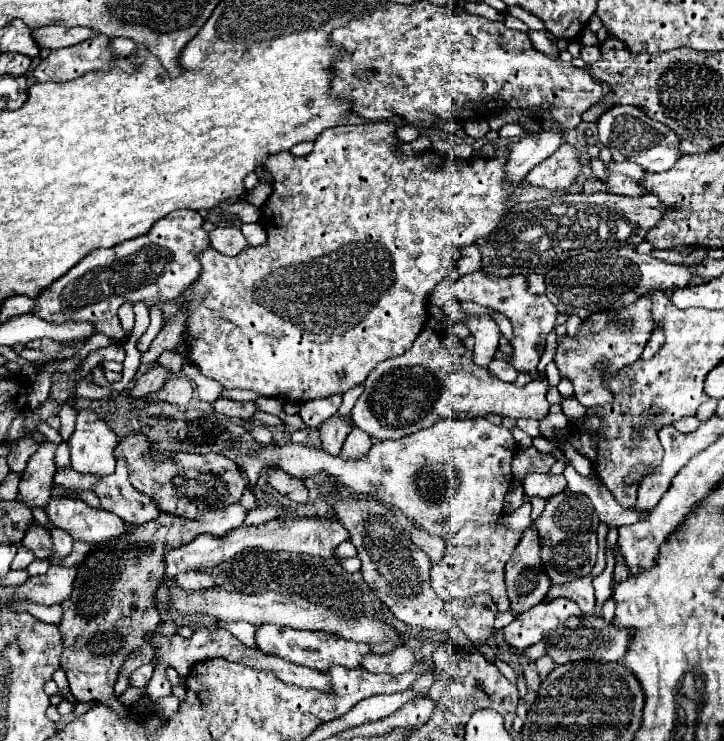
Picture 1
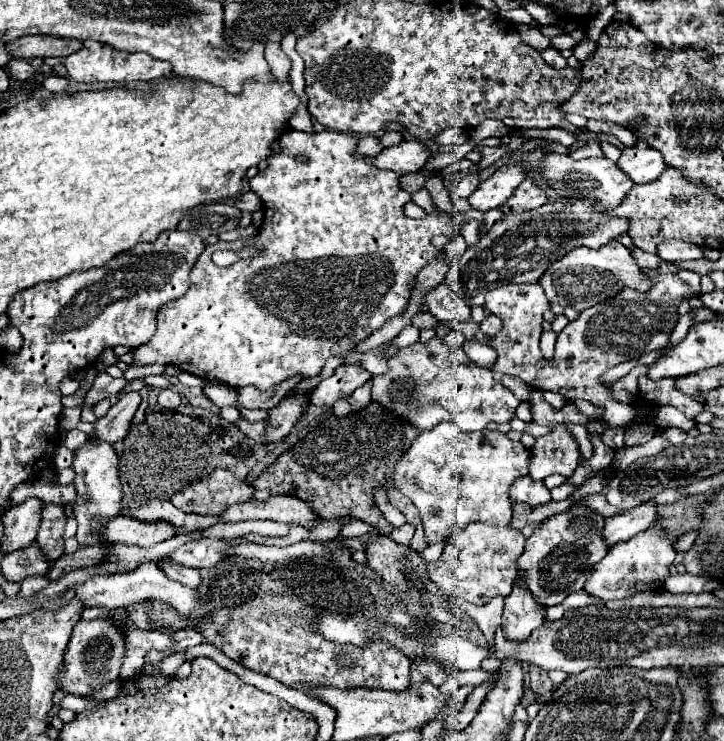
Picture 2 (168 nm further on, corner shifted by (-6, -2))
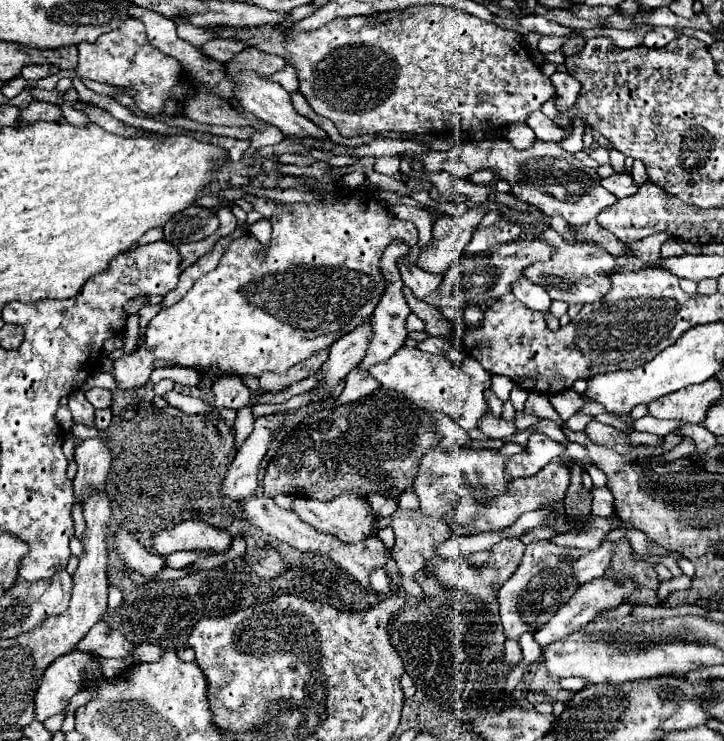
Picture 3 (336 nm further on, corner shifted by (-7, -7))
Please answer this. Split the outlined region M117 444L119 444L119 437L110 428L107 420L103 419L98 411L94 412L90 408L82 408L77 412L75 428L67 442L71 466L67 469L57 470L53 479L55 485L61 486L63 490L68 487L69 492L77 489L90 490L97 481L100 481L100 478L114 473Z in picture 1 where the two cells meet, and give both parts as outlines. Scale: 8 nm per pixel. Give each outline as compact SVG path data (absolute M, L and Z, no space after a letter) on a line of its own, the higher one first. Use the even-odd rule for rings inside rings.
M90 408L81 409L77 412L75 428L67 442L69 447L69 457L71 457L70 468L80 474L91 474L100 478L112 475L115 471L115 449L119 444L119 437L107 420L103 419L98 411L94 412Z
M72 468L57 470L53 479L55 485L59 485L63 490L67 487L69 492L74 490L90 490L97 481L100 481L100 477L91 476L91 474L80 474L74 471Z

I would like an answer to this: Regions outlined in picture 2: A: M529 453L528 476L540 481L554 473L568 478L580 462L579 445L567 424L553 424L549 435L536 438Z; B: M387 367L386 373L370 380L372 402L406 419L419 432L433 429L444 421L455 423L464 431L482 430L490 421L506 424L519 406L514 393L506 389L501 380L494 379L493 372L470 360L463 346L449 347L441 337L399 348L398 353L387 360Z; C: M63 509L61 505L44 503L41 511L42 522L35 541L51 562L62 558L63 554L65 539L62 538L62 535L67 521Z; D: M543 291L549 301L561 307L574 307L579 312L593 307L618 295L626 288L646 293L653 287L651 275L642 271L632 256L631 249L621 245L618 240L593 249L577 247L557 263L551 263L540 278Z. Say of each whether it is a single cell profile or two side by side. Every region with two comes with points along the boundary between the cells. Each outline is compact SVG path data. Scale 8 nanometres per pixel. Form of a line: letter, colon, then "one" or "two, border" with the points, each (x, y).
A: one
B: one
C: one
D: one

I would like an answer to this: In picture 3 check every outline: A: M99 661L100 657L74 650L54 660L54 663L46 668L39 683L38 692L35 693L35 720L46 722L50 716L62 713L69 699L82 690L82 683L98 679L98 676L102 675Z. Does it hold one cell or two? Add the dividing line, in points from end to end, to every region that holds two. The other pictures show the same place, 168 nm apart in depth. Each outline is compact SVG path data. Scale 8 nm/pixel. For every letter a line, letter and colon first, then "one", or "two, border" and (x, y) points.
A: one

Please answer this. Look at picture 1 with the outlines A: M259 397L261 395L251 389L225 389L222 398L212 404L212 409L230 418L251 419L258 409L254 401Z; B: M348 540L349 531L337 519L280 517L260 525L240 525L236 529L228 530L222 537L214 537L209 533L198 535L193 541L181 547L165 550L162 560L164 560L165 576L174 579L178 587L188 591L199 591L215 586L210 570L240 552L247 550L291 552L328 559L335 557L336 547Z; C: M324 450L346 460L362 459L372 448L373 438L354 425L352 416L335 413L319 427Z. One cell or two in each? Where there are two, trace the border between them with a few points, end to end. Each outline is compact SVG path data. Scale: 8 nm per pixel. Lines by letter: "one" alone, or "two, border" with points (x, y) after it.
A: two, border (222, 397), (242, 402), (250, 400), (253, 402)
B: two, border (208, 571), (188, 570), (179, 572), (173, 578)
C: two, border (354, 425), (345, 436), (339, 455)

